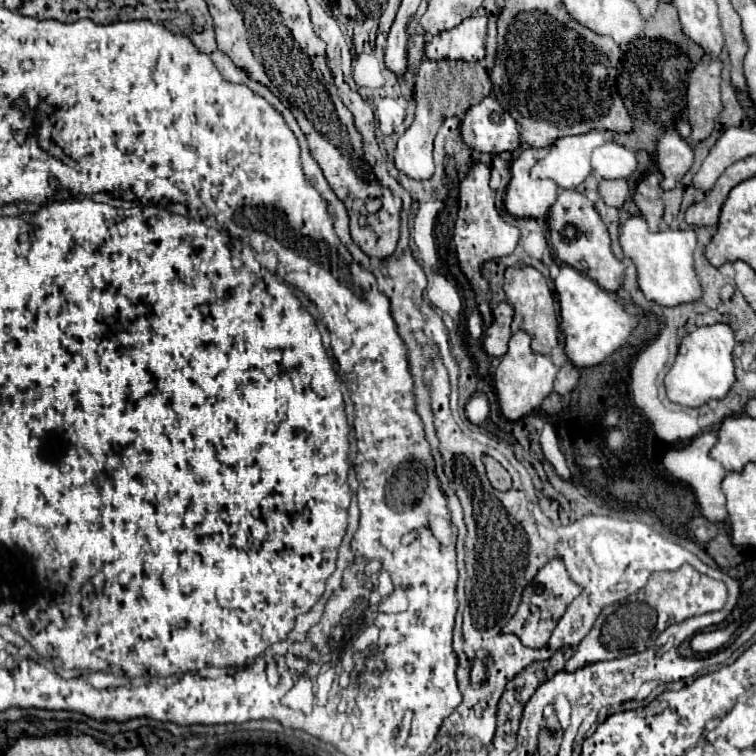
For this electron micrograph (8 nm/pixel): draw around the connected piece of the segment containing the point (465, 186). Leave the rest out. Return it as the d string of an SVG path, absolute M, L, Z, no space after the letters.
M476 162L468 176L460 182L460 208L458 208L458 218L456 218L456 228L454 228L454 244L460 260L460 268L466 272L474 292L476 292L476 304L484 320L484 328L488 328L494 322L490 302L492 302L492 290L490 282L482 276L482 264L494 260L496 256L508 256L514 252L520 230L516 226L506 224L496 206L494 206L494 190L488 186L490 180L490 168Z

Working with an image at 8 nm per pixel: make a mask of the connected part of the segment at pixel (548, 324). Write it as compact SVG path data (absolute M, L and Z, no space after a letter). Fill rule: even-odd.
M532 266L528 268L508 268L506 270L506 282L504 282L504 292L508 302L514 308L514 322L512 328L524 330L532 336L532 350L544 356L550 356L552 348L560 340L560 322L558 322L558 304L548 288L548 280Z

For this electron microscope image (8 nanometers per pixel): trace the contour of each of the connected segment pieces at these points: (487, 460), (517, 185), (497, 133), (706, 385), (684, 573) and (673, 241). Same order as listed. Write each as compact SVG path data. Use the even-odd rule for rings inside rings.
M484 456L484 466L486 466L486 472L488 472L488 478L490 478L490 484L496 488L496 490L510 490L512 486L512 478L508 474L508 470L494 458L490 456Z
M554 144L546 148L524 148L512 162L512 180L506 190L506 210L516 218L546 218L550 206L558 198L558 184L550 180L532 180L530 168L544 158Z
M484 98L472 106L462 120L462 138L476 152L514 152L522 146L520 126L498 104L496 98Z
M712 324L696 328L682 340L676 362L666 374L664 384L668 398L680 406L690 406L690 408L698 408L708 400L724 398L736 382L732 350L734 350L734 332L730 326Z
M684 564L676 572L656 572L656 574L652 574L648 584L634 596L634 600L646 602L648 606L652 606L656 610L656 614L658 614L656 630L658 632L666 630L670 624L678 624L678 622L682 622L690 616L722 610L726 598L728 598L728 592L726 592L724 582L696 572L690 564Z
M640 216L628 218L622 224L620 246L624 256L628 256L638 268L638 284L644 296L660 306L678 306L686 302L696 302L702 296L702 288L694 270L694 230L658 230L650 232L646 220Z

